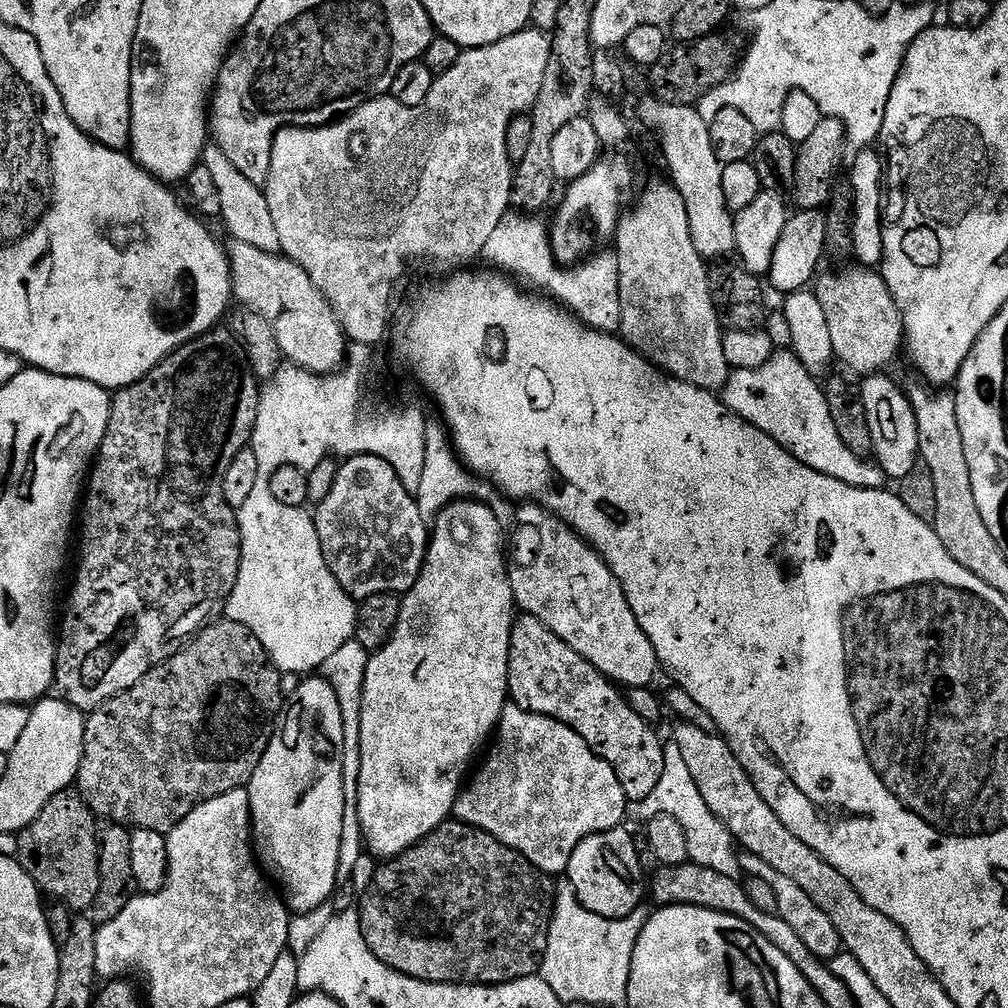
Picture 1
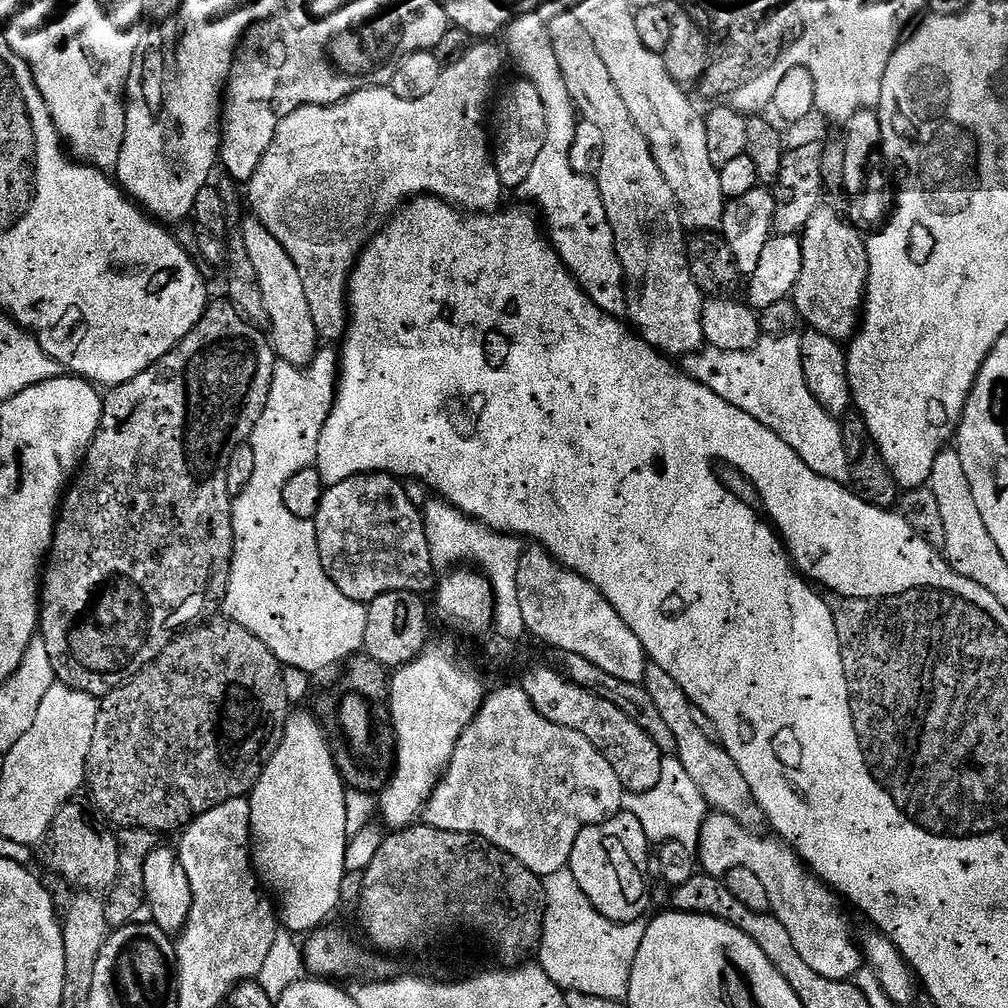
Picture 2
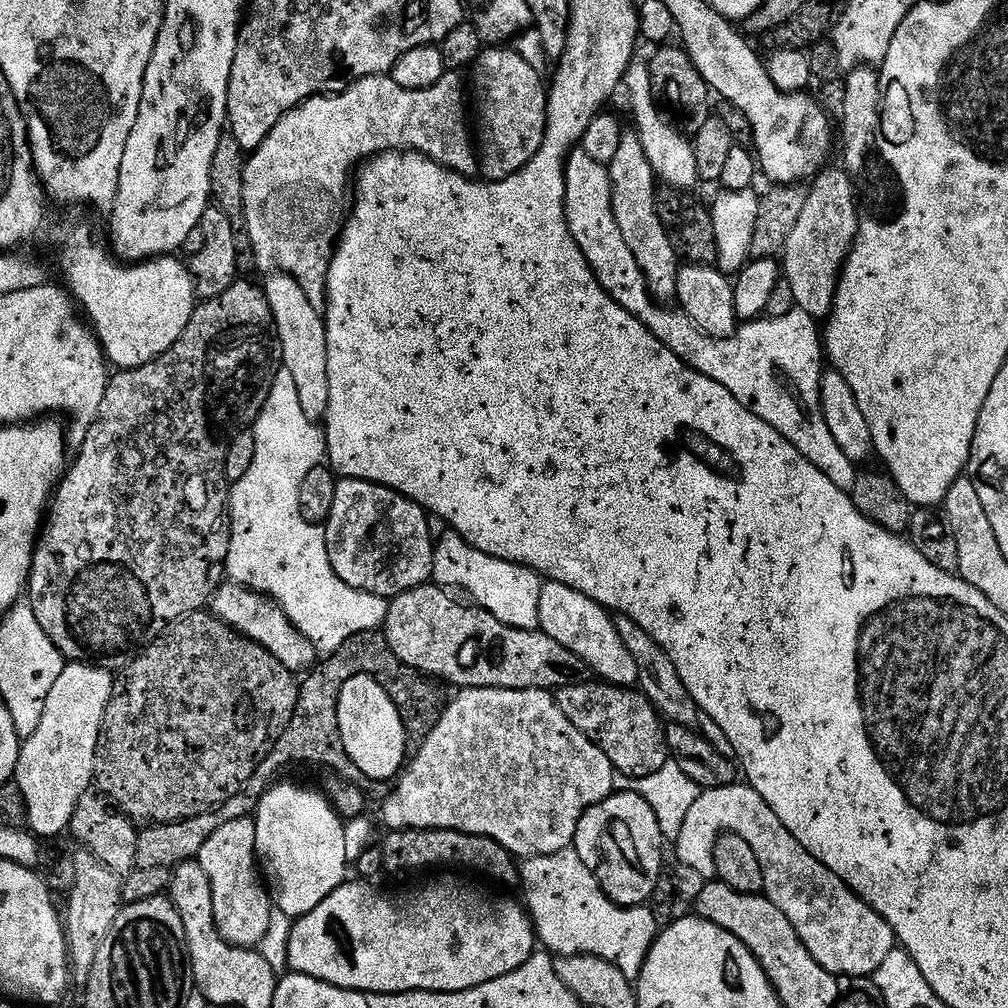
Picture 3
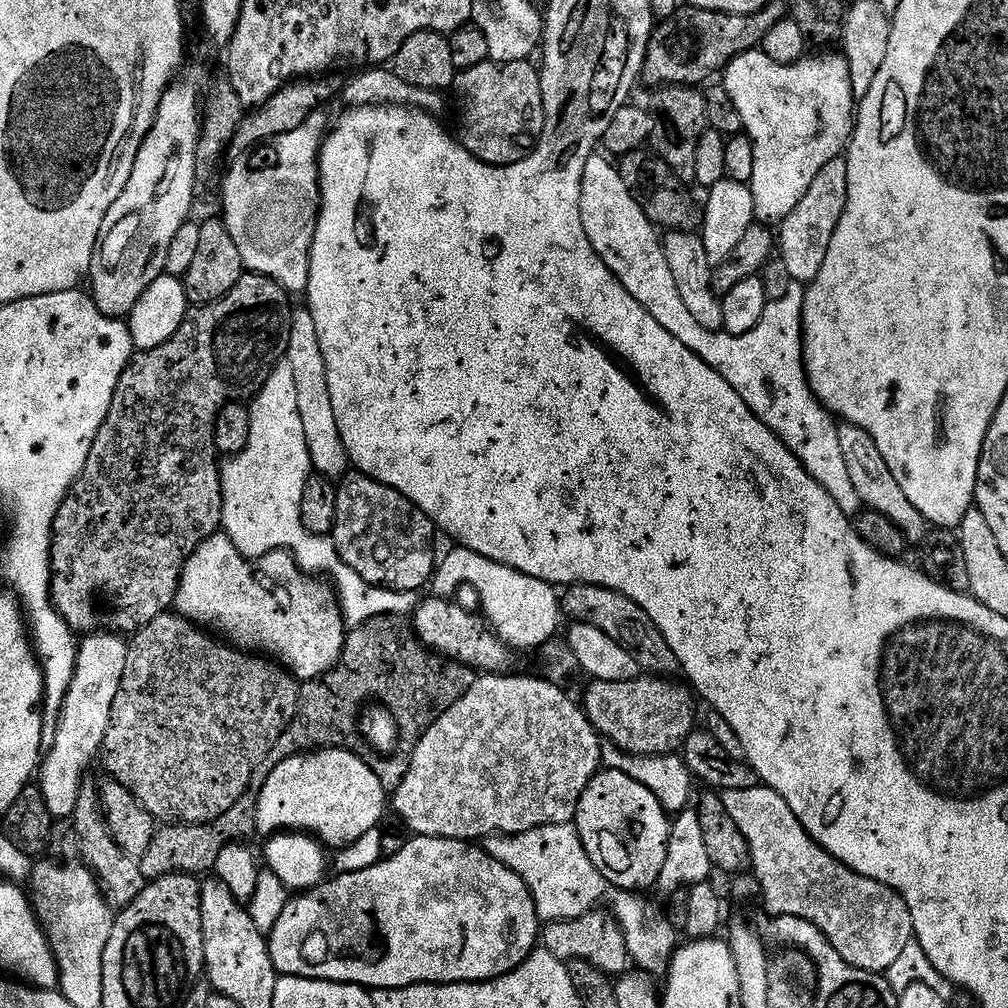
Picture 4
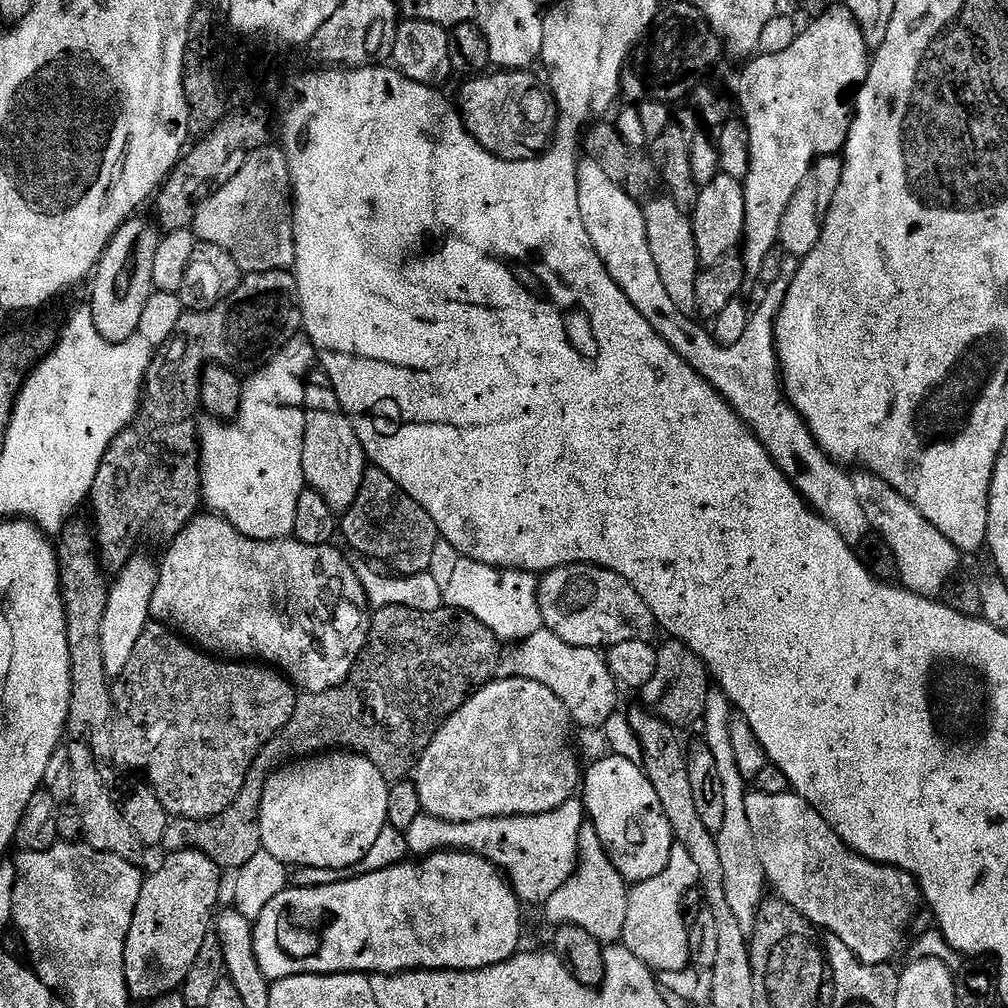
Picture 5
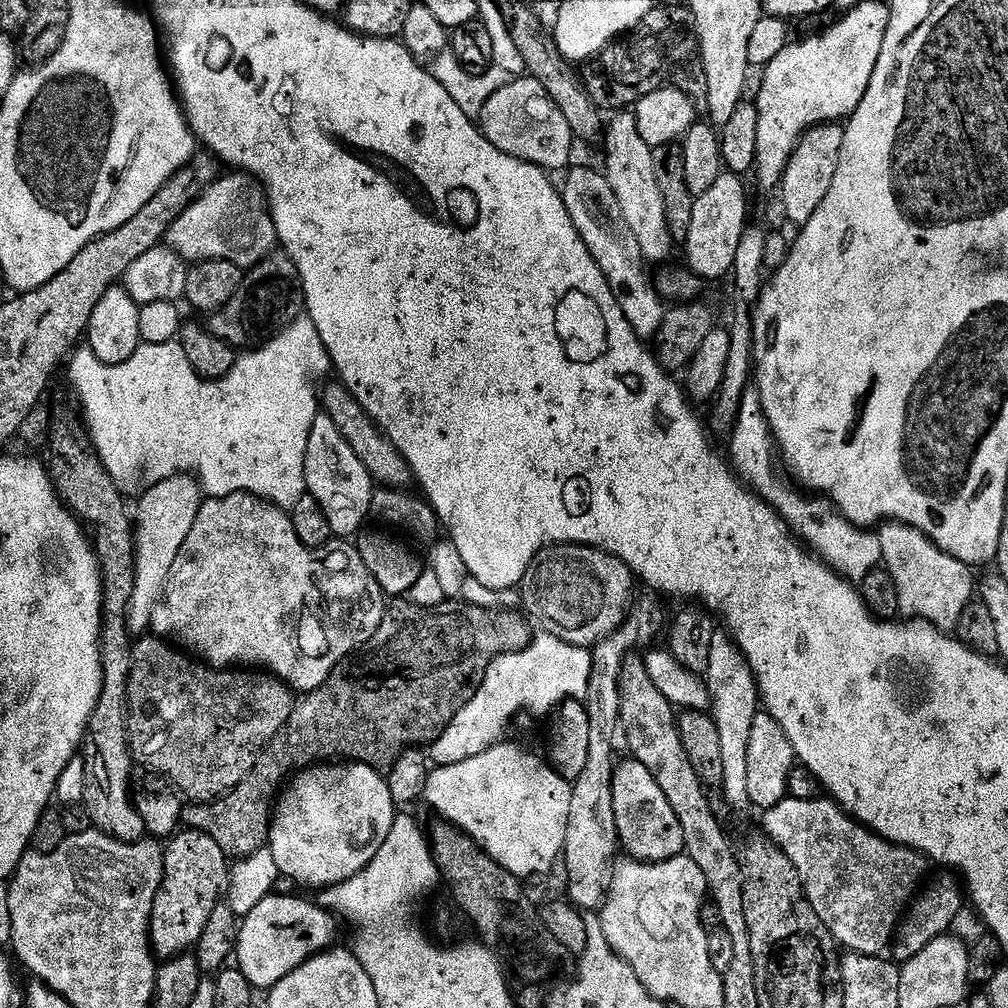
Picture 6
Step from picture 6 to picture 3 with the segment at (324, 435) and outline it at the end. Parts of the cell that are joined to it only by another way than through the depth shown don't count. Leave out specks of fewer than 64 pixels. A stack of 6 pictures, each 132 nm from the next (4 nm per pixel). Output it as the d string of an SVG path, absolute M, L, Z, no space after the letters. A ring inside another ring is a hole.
M272 274L267 277L267 280L268 284L263 285L263 290L272 307L274 322L278 330L282 367L290 370L290 375L294 377L294 386L298 390L298 402L302 402L302 410L305 411L306 418L317 422L323 421L330 406L330 374L326 371L328 351L326 350L323 315L318 310L314 310L314 306L310 306L310 298L306 298L306 290L302 290L302 286L298 286L298 282L293 276Z

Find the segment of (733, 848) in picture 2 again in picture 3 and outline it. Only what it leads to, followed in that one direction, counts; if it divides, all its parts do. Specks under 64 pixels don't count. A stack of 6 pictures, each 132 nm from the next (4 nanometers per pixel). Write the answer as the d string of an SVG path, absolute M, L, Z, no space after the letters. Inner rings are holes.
M737 782L721 788L706 788L701 791L698 802L686 814L682 834L674 842L677 861L702 874L706 882L716 879L714 870L714 846L716 839L725 832L737 832L750 842L758 862L764 871L764 892L768 899L790 918L798 938L814 954L814 962L835 976L875 977L878 966L898 941L892 927L881 918L834 870L822 866L814 854L810 854L782 826L782 818L762 802L762 794Z

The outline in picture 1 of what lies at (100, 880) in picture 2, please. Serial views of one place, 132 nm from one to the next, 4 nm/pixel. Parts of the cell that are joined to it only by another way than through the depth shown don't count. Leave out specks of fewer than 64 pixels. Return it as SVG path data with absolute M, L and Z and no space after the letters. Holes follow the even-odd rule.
M79 791L54 794L50 802L28 826L15 837L15 859L34 878L45 897L61 900L76 914L84 914L96 901L100 885L100 838L98 817Z

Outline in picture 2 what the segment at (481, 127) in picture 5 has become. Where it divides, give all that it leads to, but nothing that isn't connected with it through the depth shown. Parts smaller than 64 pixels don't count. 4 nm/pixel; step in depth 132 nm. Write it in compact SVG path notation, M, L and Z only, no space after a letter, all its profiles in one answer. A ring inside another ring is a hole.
M516 78L516 81L505 90L504 93L499 93L498 103L494 108L494 116L496 112L496 128L494 124L494 159L496 161L496 169L498 170L498 176L500 181L504 183L505 189L516 190L519 189L522 182L526 182L526 174L530 174L530 169L534 167L534 161L538 158L538 153L542 151L542 141L546 139L546 106L542 102L542 94L538 94L538 86L534 86L530 81L523 78Z

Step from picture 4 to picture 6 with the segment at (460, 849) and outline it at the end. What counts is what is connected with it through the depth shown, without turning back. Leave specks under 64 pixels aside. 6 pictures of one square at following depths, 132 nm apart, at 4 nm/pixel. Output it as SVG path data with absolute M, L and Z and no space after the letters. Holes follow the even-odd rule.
M271 894L243 917L240 937L236 939L234 964L246 974L253 989L271 990L317 952L333 947L337 917L327 907L298 897L296 894Z

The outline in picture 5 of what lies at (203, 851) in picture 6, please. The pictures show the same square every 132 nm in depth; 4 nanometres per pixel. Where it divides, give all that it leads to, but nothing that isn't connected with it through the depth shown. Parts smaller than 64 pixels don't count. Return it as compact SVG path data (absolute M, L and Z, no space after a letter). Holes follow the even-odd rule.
M191 848L169 852L163 858L160 869L149 871L144 877L130 934L126 934L124 969L128 994L133 1001L157 1000L183 989L190 966L198 958L198 949L213 927L216 903L220 900L222 870L206 854Z

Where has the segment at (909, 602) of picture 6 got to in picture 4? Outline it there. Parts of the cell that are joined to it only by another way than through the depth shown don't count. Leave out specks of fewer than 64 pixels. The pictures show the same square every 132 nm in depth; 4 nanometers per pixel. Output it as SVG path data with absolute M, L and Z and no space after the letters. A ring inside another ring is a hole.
M841 423L838 427L838 442L842 455L846 458L846 470L858 489L858 498L862 498L864 508L878 514L886 514L886 518L890 518L890 522L894 522L894 526L902 530L905 541L922 539L930 531L928 520L922 514L918 514L918 509L911 504L910 498L906 498L902 486L898 486L894 473L891 472L890 466L886 466L886 458L882 458L874 438L870 438L870 434L862 430L862 426Z

